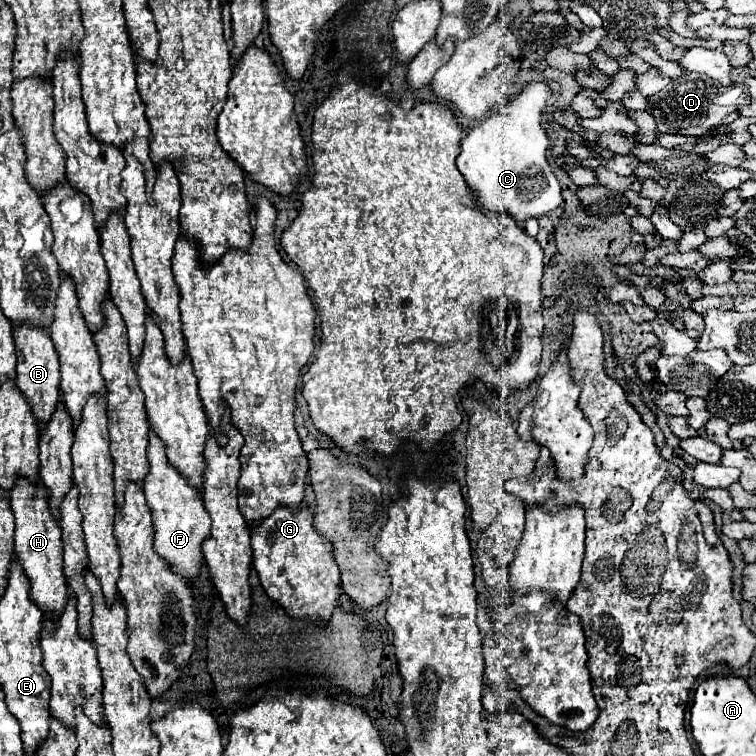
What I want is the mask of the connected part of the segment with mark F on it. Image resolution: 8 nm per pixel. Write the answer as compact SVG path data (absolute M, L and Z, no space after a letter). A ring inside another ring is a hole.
M149 429L149 447L147 447L147 461L149 473L143 483L147 505L151 507L153 525L155 525L155 551L189 583L199 575L199 565L203 561L201 543L209 537L211 519L203 505L203 497L199 489L193 487L187 477L179 475L175 467L169 467L165 443L157 439L155 431Z

